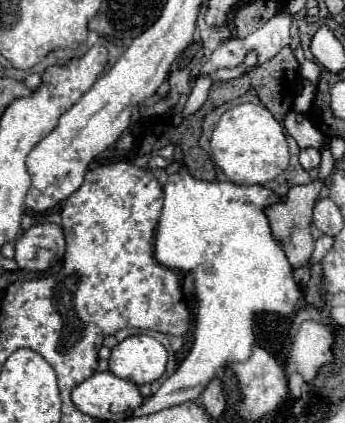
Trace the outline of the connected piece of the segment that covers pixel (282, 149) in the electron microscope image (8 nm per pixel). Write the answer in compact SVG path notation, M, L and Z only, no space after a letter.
M242 103L228 109L214 127L210 147L216 165L236 185L264 185L289 165L290 153L282 125L264 105Z

